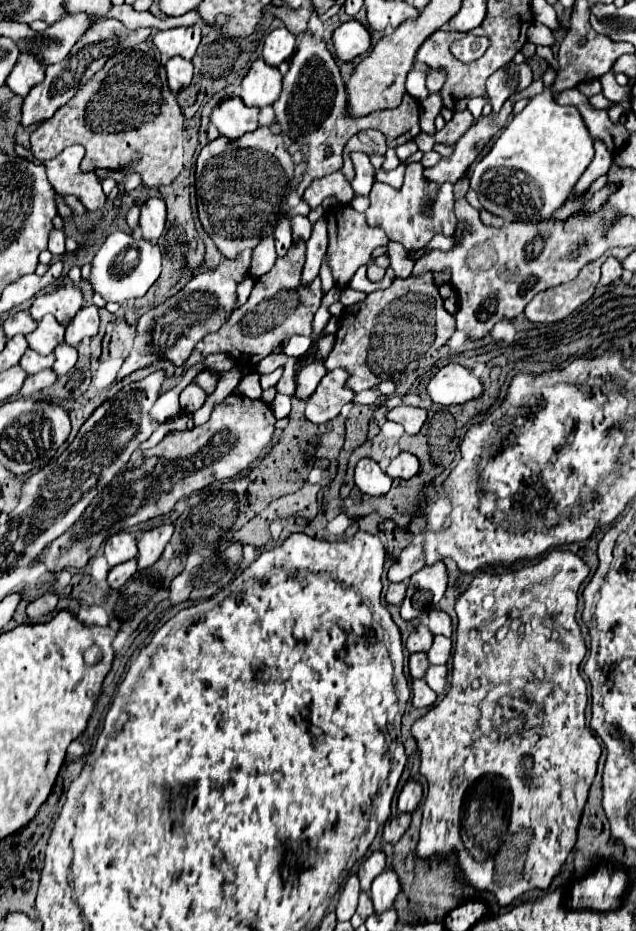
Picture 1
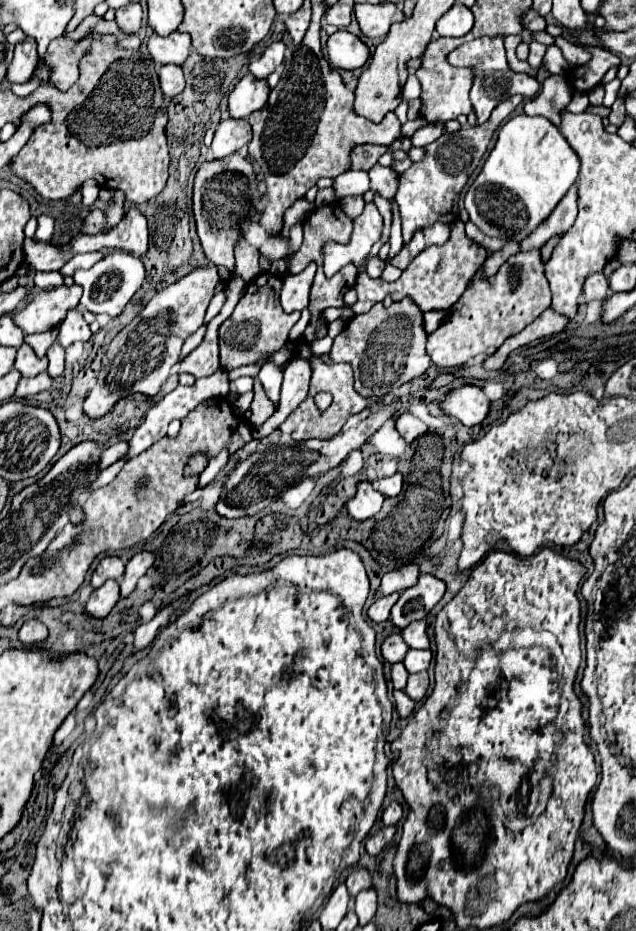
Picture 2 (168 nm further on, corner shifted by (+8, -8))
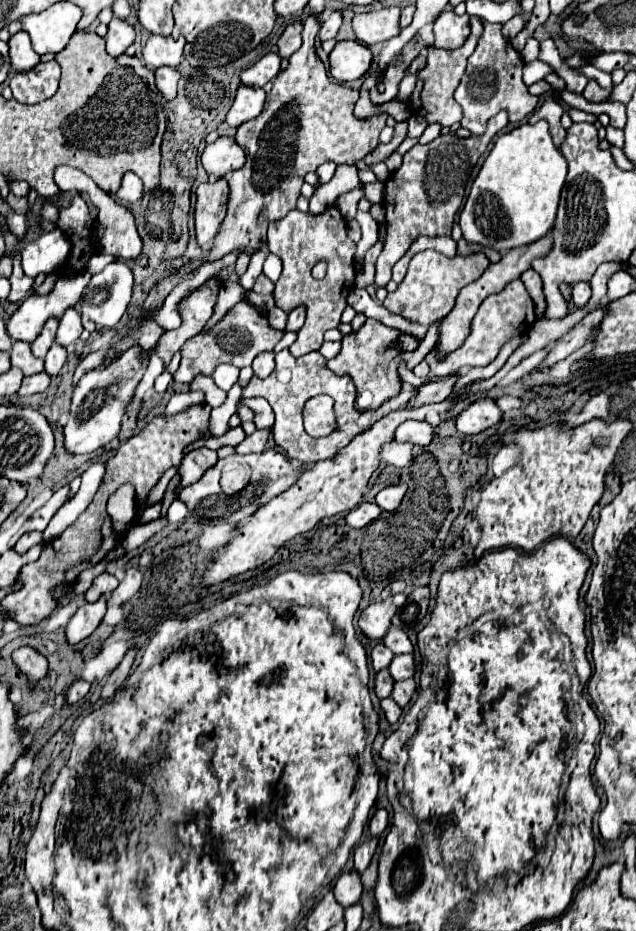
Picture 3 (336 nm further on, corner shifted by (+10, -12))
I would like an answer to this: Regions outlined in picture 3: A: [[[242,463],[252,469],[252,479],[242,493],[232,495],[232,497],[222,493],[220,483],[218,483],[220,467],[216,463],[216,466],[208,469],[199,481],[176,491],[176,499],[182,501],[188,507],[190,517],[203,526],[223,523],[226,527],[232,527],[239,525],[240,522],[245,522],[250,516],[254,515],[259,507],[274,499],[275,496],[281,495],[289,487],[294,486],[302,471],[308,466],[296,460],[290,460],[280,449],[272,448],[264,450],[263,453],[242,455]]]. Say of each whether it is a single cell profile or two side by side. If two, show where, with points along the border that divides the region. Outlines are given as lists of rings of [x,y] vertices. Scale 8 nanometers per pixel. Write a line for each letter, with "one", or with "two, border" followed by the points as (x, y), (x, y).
A: one

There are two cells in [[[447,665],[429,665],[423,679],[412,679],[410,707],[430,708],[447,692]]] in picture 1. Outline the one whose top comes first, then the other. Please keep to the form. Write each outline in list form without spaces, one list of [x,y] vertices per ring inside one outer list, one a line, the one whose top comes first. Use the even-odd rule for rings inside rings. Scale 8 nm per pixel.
[[[429,665],[428,670],[425,671],[423,675],[424,681],[427,683],[427,687],[430,687],[432,691],[437,693],[440,698],[447,692],[448,679],[447,675],[447,665]]]
[[[412,679],[411,700],[410,707],[423,708],[426,710],[430,708],[435,702],[438,702],[439,697],[435,691],[432,691],[430,687],[427,687],[427,683],[423,679]]]

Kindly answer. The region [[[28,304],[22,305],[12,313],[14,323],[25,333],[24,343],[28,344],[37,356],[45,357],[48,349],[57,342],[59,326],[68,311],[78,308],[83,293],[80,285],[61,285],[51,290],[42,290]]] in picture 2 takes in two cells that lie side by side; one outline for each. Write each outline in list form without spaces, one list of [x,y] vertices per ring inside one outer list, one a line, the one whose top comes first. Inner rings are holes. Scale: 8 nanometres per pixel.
[[[61,285],[42,290],[28,304],[12,313],[14,323],[25,334],[59,328],[68,311],[78,308],[83,293],[80,285]]]
[[[59,328],[49,329],[42,333],[25,334],[24,343],[28,344],[37,356],[45,357],[48,349],[57,342]]]

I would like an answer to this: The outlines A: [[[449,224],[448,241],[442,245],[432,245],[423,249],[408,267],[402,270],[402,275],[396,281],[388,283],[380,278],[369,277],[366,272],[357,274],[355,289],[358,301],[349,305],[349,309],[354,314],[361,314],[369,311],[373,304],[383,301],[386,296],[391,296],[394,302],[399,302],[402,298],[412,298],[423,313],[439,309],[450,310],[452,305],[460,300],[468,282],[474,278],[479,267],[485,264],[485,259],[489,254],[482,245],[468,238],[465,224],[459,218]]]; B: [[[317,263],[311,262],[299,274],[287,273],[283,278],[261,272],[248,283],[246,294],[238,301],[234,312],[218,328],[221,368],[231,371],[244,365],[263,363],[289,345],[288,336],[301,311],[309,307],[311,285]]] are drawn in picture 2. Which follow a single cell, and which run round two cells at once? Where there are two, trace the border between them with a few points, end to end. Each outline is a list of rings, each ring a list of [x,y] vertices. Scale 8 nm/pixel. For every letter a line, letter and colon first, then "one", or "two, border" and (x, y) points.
A: one
B: two, border (283, 278), (279, 292), (280, 305), (287, 312), (294, 310), (300, 312)

